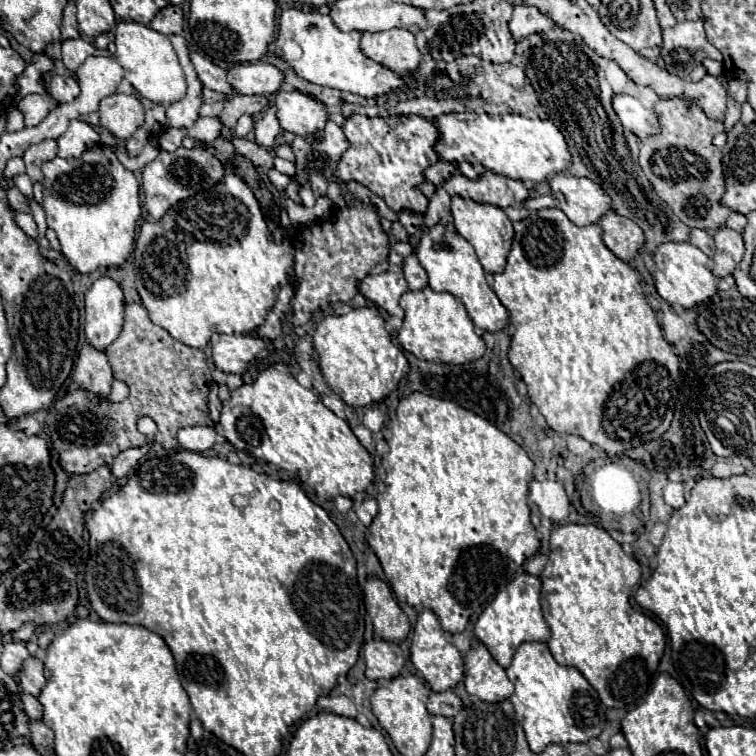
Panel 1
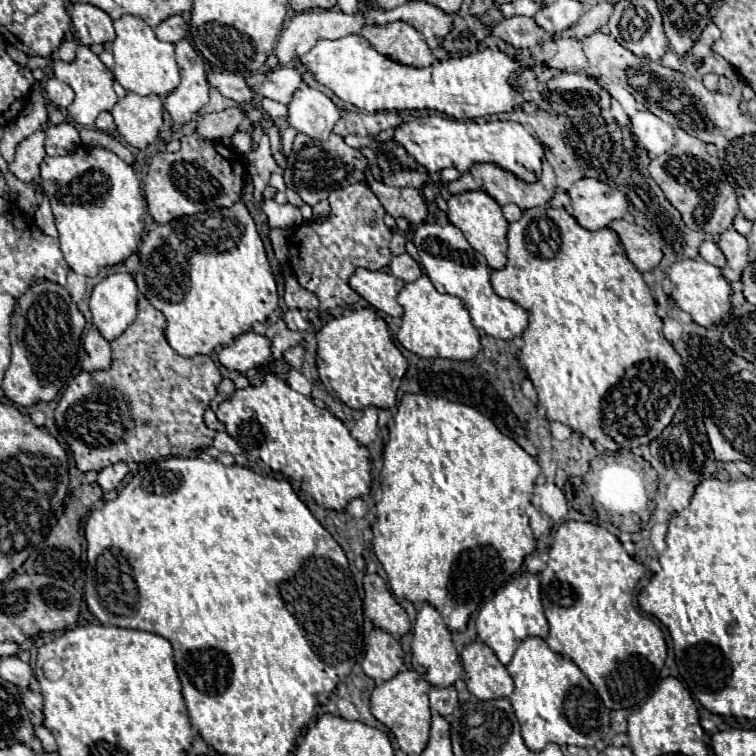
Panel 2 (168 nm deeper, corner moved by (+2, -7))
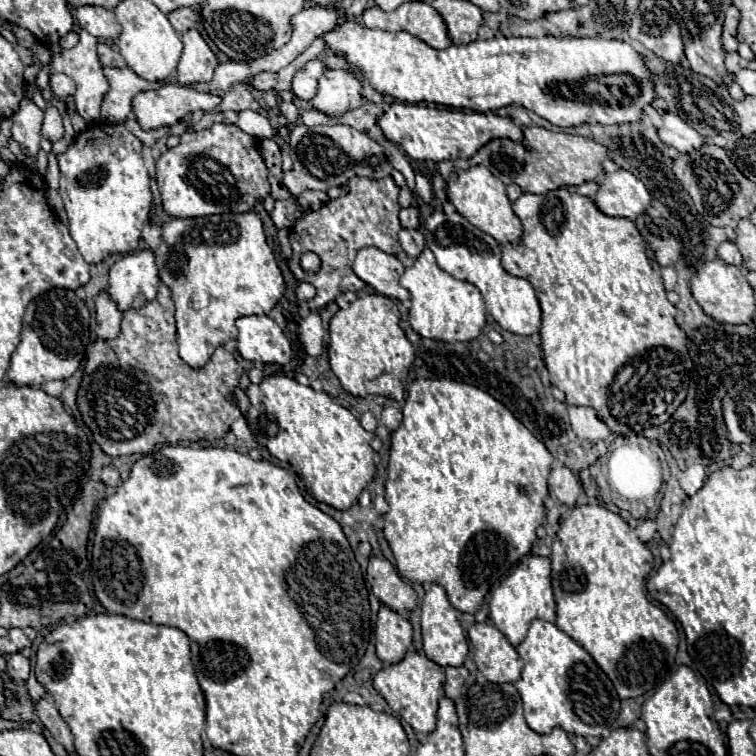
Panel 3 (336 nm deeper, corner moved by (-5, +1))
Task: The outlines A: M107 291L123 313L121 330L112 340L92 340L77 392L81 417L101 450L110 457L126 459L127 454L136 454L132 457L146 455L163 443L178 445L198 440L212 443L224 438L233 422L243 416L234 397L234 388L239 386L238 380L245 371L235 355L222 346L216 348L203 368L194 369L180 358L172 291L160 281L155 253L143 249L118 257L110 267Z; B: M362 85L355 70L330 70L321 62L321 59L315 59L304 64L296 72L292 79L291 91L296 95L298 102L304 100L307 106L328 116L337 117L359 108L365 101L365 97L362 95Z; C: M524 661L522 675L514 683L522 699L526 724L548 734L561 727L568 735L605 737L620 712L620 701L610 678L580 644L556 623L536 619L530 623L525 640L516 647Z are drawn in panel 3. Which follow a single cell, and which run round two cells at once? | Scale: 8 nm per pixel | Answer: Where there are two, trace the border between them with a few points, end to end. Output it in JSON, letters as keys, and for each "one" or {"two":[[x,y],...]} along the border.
{"A":{"two":[[160,282],[155,296],[150,301],[146,301],[136,308],[125,309],[122,312]]},"B":{"two":[[327,69],[318,79],[317,90],[307,103]]},"C":"one"}

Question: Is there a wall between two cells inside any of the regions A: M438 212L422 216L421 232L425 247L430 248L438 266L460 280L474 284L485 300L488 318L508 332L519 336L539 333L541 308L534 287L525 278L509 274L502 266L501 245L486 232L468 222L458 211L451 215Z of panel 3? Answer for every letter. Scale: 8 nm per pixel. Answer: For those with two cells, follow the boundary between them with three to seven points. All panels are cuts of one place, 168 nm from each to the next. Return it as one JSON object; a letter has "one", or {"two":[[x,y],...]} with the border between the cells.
{"A":"one"}

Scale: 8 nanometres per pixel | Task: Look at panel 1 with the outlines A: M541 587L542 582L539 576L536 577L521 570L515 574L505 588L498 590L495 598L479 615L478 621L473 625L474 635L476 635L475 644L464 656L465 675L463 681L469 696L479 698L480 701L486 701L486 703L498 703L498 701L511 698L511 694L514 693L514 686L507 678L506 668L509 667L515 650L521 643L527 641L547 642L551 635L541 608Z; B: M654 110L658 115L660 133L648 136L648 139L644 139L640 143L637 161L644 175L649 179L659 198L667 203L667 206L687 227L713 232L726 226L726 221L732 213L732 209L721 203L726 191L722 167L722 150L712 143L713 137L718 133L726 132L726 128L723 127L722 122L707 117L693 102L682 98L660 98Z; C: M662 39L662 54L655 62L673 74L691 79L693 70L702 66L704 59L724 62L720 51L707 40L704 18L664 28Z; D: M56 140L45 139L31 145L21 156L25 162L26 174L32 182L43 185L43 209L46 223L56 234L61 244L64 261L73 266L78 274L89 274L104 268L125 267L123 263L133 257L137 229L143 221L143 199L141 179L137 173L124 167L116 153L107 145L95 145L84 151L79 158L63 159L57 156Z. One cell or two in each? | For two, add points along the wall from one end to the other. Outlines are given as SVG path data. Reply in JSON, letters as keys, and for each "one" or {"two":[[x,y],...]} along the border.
{"A":{"two":[[476,641],[482,642],[488,652],[505,668]]},"B":"one","C":"one","D":{"two":[[56,156],[48,159],[40,166],[43,175],[42,182]]}}

